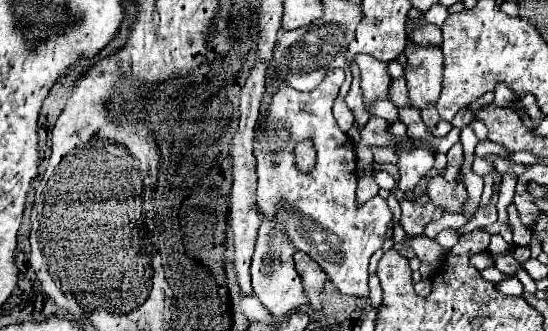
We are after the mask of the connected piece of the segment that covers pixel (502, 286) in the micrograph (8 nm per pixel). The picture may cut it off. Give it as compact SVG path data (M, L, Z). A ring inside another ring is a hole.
M509 277L509 279L501 281L501 283L497 283L495 287L497 287L497 291L507 293L507 295L517 295L519 297L523 293L523 285L521 285L521 281L517 277Z

